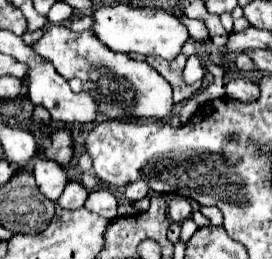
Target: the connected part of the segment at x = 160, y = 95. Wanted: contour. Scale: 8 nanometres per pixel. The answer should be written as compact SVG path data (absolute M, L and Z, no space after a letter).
M48 26L46 34L34 44L34 52L54 64L56 72L64 78L80 78L86 82L86 90L102 100L100 112L106 118L126 120L126 118L154 118L166 120L172 114L172 88L170 84L148 64L128 58L128 54L112 52L108 46L100 44L92 30L74 32L64 26Z

